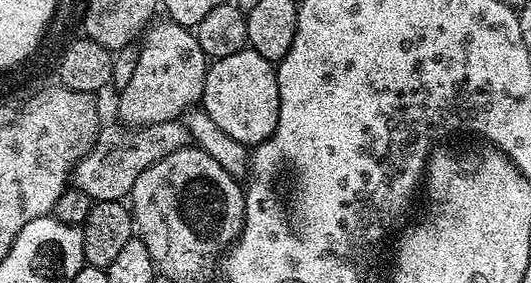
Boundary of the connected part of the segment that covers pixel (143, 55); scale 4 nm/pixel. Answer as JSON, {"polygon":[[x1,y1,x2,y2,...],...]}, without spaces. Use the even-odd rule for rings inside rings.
{"polygon":[[163,19,160,25,154,25,142,34,143,45,138,46,139,58,133,79,129,79,129,87,118,94,118,120,124,125,173,121,182,118,203,100,209,58,205,51,201,51,201,43,197,43,194,32,188,26,178,25,170,19]]}

